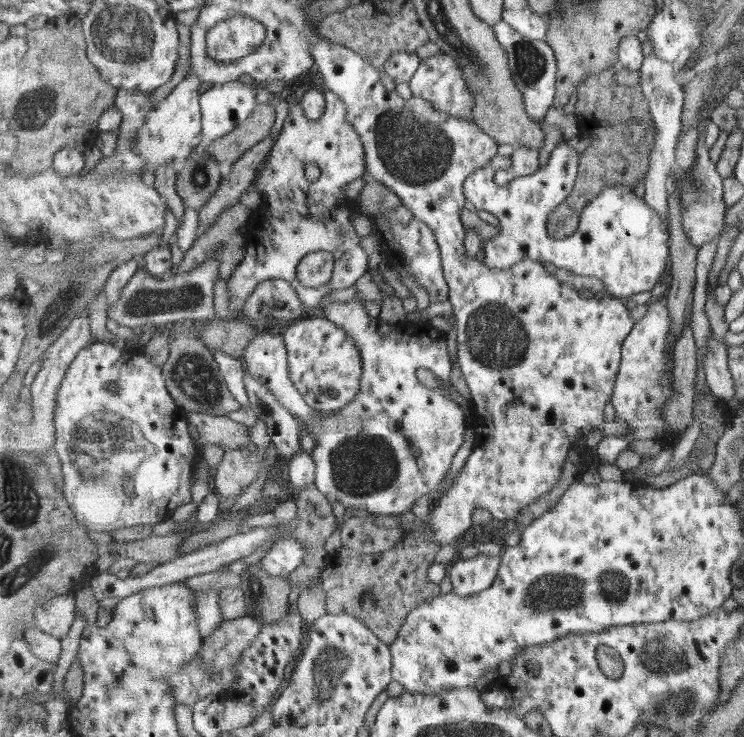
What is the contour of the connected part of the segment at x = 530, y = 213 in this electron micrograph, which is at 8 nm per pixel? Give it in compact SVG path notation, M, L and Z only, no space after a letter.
M565 142L552 152L550 161L544 167L539 167L533 174L515 177L504 186L499 186L495 182L495 172L505 170L510 163L510 159L505 155L497 154L487 166L477 169L472 175L469 175L469 178L464 182L465 196L476 210L488 211L495 215L500 227L499 234L491 237L485 243L482 260L487 266L501 270L506 270L505 264L509 269L524 258L539 262L551 262L556 268L570 270L576 278L594 276L600 279L608 288L610 296L622 299L627 299L631 294L653 290L670 268L672 254L670 231L668 231L666 223L661 220L661 216L657 214L657 210L651 208L652 206L647 204L644 197L637 197L629 184L625 184L625 186L614 184L601 190L582 209L577 228L572 234L563 239L549 237L547 220L549 220L551 212L571 194L575 178L577 178L579 162L581 162L580 153Z

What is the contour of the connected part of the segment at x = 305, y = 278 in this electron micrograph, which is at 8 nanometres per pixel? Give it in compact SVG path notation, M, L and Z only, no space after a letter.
M326 250L309 252L297 266L297 278L303 286L312 289L328 286L332 283L334 263L335 258L331 252Z

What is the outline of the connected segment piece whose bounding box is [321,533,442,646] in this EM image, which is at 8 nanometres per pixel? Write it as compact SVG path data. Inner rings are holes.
M405 534L405 537L393 548L380 554L364 554L357 550L343 548L340 552L327 554L326 567L322 574L322 585L327 593L328 612L335 615L356 616L362 620L381 640L393 645L406 621L407 615L420 604L441 595L441 588L430 579L429 569L435 563L435 556L442 546L431 542L423 535Z

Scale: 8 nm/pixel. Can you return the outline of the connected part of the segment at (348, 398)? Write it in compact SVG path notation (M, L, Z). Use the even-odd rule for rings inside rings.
M308 314L291 322L282 336L288 350L291 380L309 407L333 412L353 403L364 378L364 358L356 340L343 327L322 314Z

